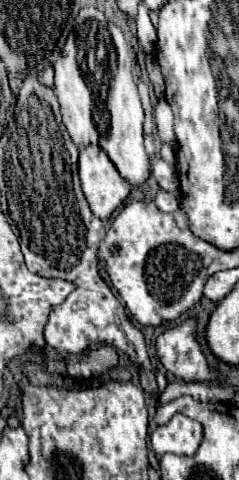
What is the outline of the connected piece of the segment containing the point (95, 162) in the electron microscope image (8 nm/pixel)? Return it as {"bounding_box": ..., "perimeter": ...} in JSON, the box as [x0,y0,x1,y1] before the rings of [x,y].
{"bounding_box":[78,145,132,221],"perimeter":[[[98,145],[80,151],[78,175],[90,211],[102,221],[124,203],[132,189]]]}

